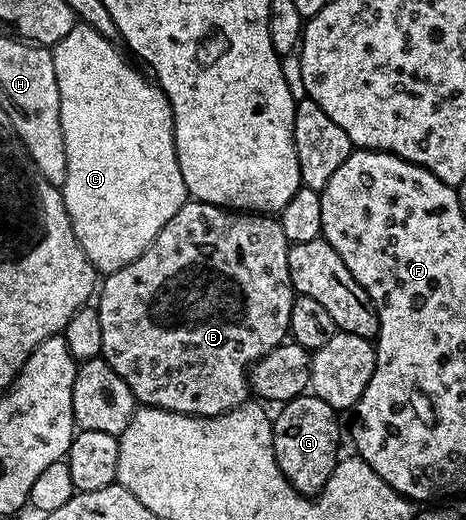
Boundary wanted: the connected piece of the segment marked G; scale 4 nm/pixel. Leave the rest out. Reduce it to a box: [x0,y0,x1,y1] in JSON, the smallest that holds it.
[272,393,344,497]

